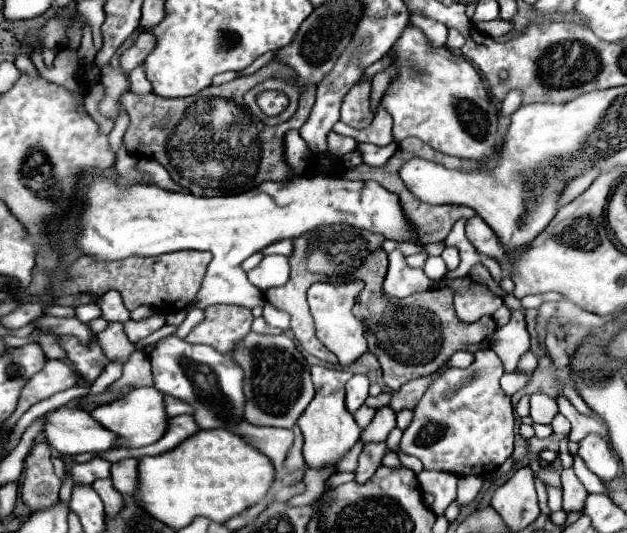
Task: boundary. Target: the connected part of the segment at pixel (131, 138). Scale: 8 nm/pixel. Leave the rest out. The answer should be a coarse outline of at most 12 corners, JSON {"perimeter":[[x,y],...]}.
{"perimeter":[[271,61],[185,99],[127,91],[123,137],[193,195],[287,181],[283,137],[237,97],[295,73]]}

